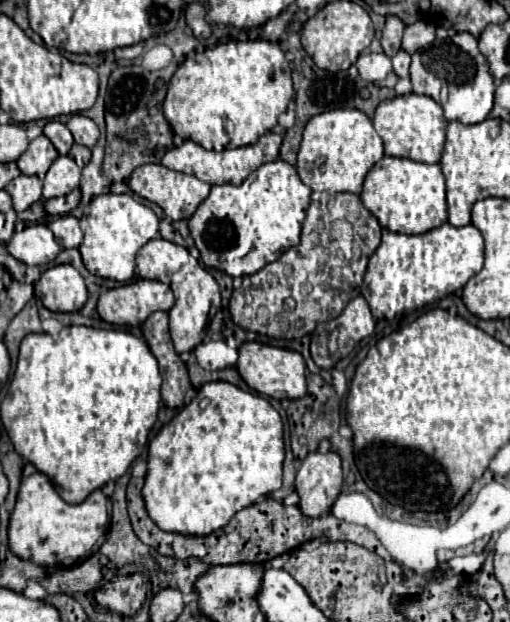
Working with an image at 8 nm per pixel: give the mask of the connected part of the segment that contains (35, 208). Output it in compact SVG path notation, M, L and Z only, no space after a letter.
M40 199L38 203L34 203L32 207L28 207L26 211L18 213L18 221L24 223L34 223L34 221L40 221L40 219L44 219L44 217L46 217L46 213L44 213L44 201L42 201L42 199Z

